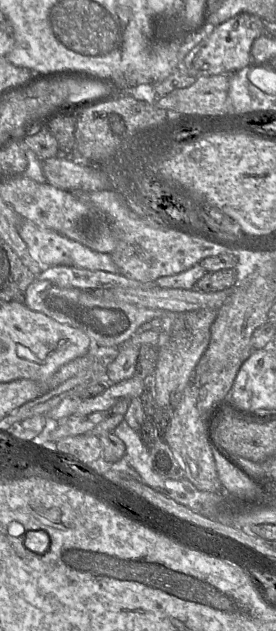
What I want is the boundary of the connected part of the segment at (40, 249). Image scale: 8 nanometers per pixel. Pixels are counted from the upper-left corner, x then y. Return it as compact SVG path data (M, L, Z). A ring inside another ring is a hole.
M21 219L18 225L18 233L26 243L31 257L42 267L42 271L52 266L65 265L88 270L119 273L119 268L112 260L110 254L93 251L77 241L53 230L40 227L32 221Z

